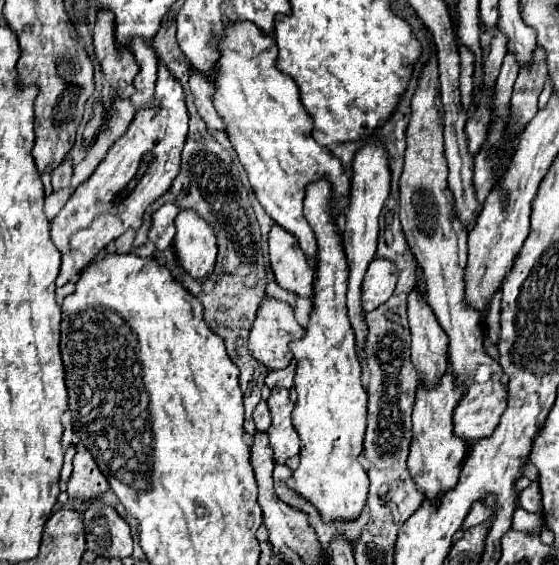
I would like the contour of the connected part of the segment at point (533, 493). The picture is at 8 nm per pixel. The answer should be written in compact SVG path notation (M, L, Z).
M532 481L522 493L520 493L520 505L530 511L530 513L540 513L542 505L540 505L540 489L538 483Z

